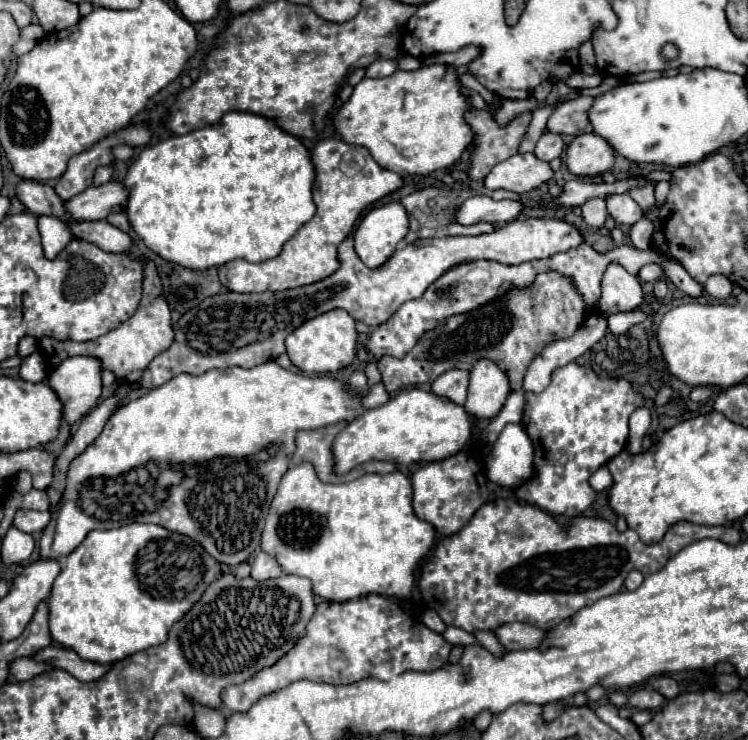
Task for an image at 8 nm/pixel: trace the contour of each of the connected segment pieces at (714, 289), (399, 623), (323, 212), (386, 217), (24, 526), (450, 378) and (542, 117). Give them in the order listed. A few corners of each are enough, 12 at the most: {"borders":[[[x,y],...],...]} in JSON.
{"borders":[[[711,276],[705,290],[713,298],[731,296],[731,280],[727,276]],[[391,598],[321,602],[307,634],[231,712],[297,680],[347,686],[447,662],[443,634]],[[365,146],[313,150],[315,216],[273,260],[231,260],[233,292],[279,292],[339,268],[359,214],[403,186]],[[401,202],[373,208],[355,230],[367,268],[383,266],[409,232]],[[19,510],[13,526],[23,532],[39,532],[51,512]],[[457,368],[431,384],[433,394],[465,404],[469,372]],[[551,106],[537,108],[529,122],[519,152],[533,152],[543,134]]]}

